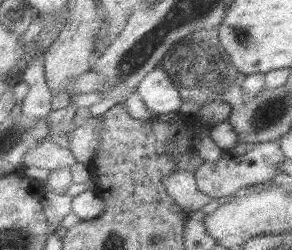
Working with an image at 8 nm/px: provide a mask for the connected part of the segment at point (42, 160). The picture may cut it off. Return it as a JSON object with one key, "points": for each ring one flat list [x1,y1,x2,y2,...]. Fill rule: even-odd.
{"points":[[47,139,41,145,27,149,27,155,23,157,21,166,37,166,52,172,63,167,73,167,77,162,75,154,69,148]]}

